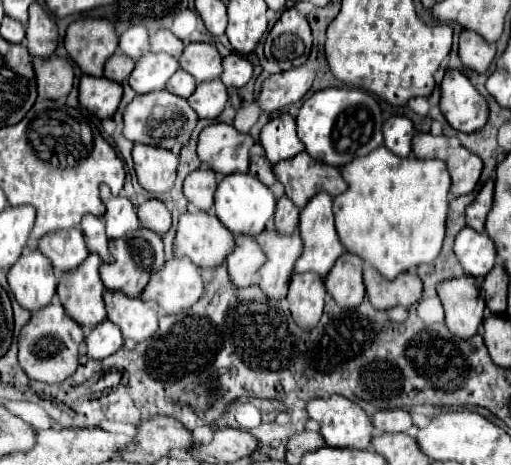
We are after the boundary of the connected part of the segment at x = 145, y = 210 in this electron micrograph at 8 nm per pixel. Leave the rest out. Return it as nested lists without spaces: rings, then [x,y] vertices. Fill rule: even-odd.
[[[147,200],[137,208],[139,222],[143,228],[149,228],[157,234],[165,234],[171,228],[171,212],[161,200]]]

